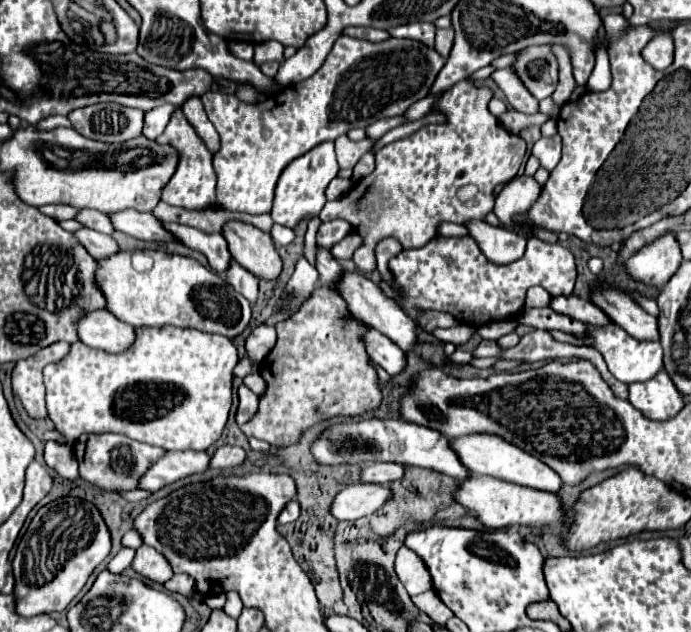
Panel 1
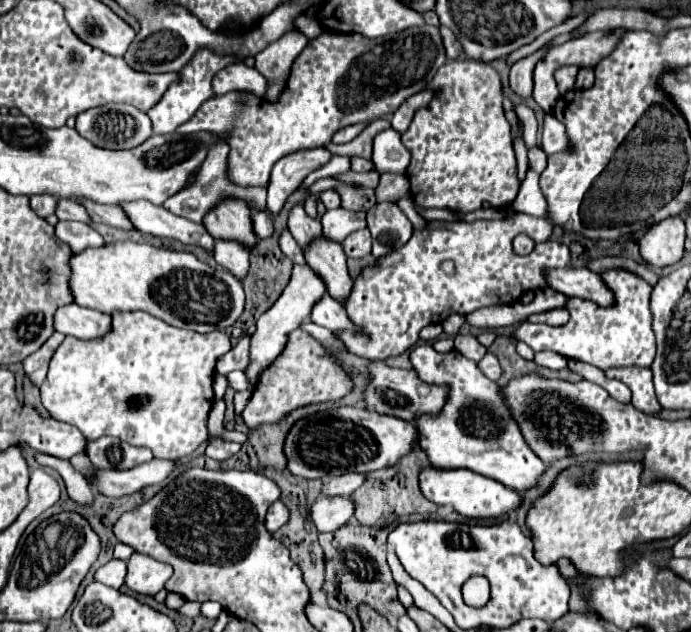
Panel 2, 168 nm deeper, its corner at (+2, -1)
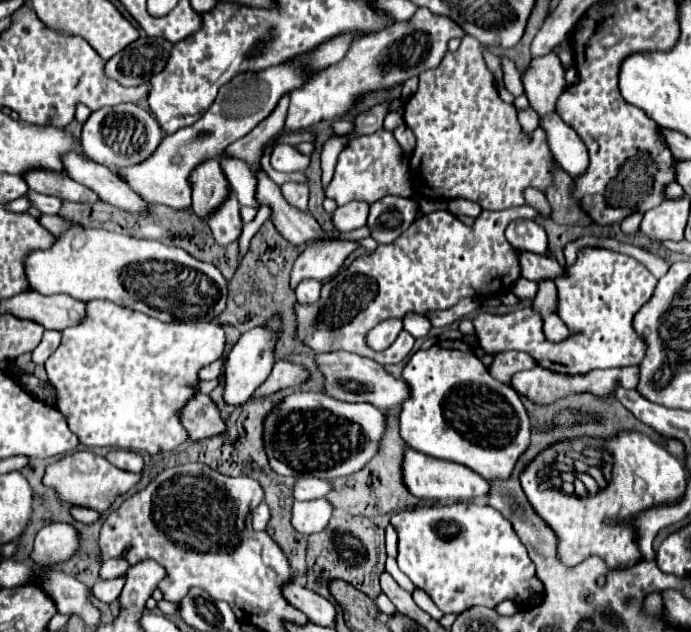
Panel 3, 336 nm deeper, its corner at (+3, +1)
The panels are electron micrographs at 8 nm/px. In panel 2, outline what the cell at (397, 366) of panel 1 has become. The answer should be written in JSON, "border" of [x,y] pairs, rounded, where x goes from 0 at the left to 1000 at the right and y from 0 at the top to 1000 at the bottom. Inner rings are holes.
{"border":[[[469,465],[452,487],[452,509],[475,522],[498,522],[504,519],[504,497],[498,497],[498,484],[489,475]]]}

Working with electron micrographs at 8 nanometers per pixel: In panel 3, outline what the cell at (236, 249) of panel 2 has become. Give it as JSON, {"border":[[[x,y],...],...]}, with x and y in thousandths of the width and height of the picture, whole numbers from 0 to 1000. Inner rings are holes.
{"border":[[[337,304],[323,320],[323,326],[300,345],[300,354],[317,389],[329,389],[349,373],[352,351],[349,351],[349,339],[346,339],[346,320],[340,316]]]}

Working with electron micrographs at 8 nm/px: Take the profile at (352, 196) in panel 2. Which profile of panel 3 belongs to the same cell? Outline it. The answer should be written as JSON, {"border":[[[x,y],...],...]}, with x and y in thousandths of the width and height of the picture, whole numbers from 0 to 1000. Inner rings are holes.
{"border":[[[546,206],[537,215],[517,215],[511,218],[496,241],[491,244],[485,275],[479,291],[470,297],[470,310],[482,313],[488,326],[496,326],[508,316],[525,316],[540,323],[543,316],[572,307],[572,310],[595,310],[598,294],[592,285],[592,266],[580,259],[580,234],[569,218],[569,209]]]}

